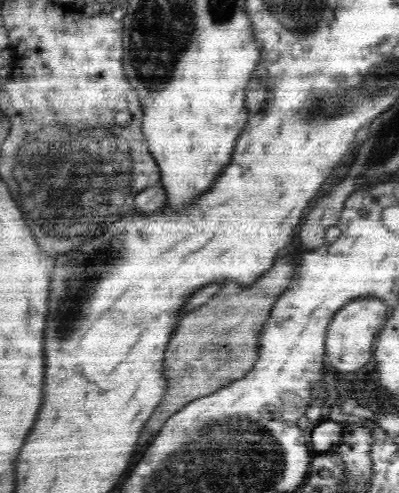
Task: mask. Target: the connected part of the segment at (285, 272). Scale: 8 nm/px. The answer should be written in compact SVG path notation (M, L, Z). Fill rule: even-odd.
M280 255L278 260L250 286L226 284L202 306L186 313L164 352L164 375L168 388L144 426L138 446L144 446L170 416L186 403L220 390L225 384L243 377L258 358L260 333L276 299L290 286L292 264Z

